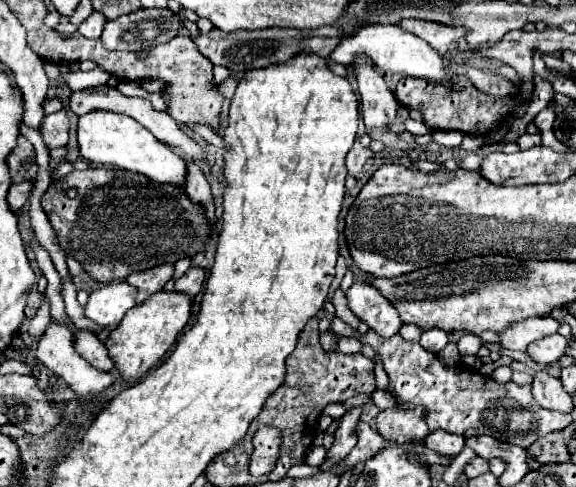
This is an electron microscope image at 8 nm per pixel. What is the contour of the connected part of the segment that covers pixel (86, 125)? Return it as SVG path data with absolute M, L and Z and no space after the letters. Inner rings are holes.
M93 111L79 117L79 129L77 129L77 141L81 155L87 161L99 163L99 165L117 165L127 171L141 173L149 177L155 183L167 183L175 185L177 189L185 187L187 179L187 163L177 157L169 145L157 141L143 125L137 125L131 117L109 113L109 111Z

